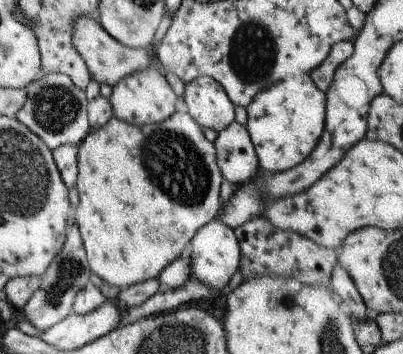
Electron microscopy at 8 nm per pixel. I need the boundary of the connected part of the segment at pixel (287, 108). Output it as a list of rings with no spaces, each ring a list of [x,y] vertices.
[[[308,74],[290,76],[287,80],[275,82],[267,89],[258,91],[247,104],[246,123],[249,139],[255,150],[259,169],[265,173],[284,172],[302,162],[315,147],[324,126],[325,94],[311,81]]]

